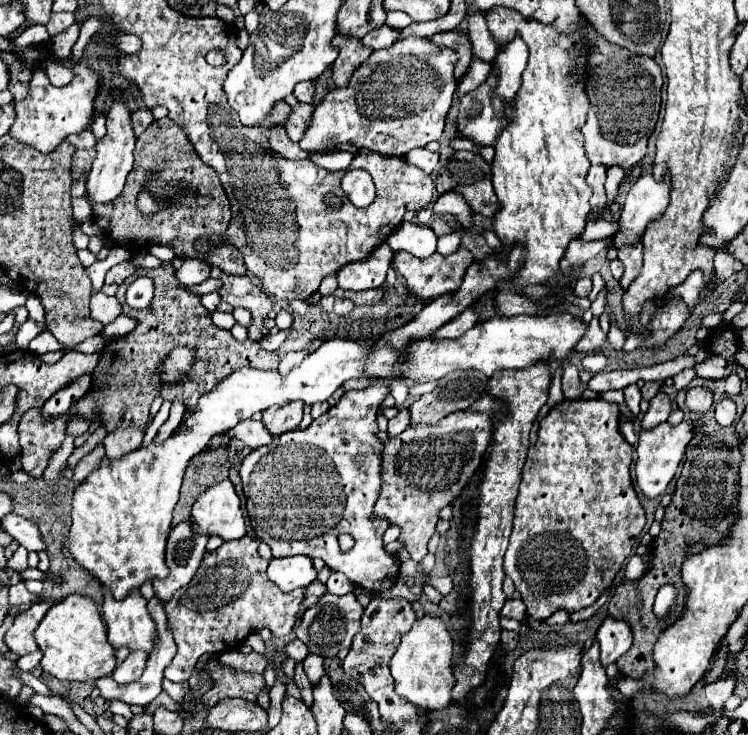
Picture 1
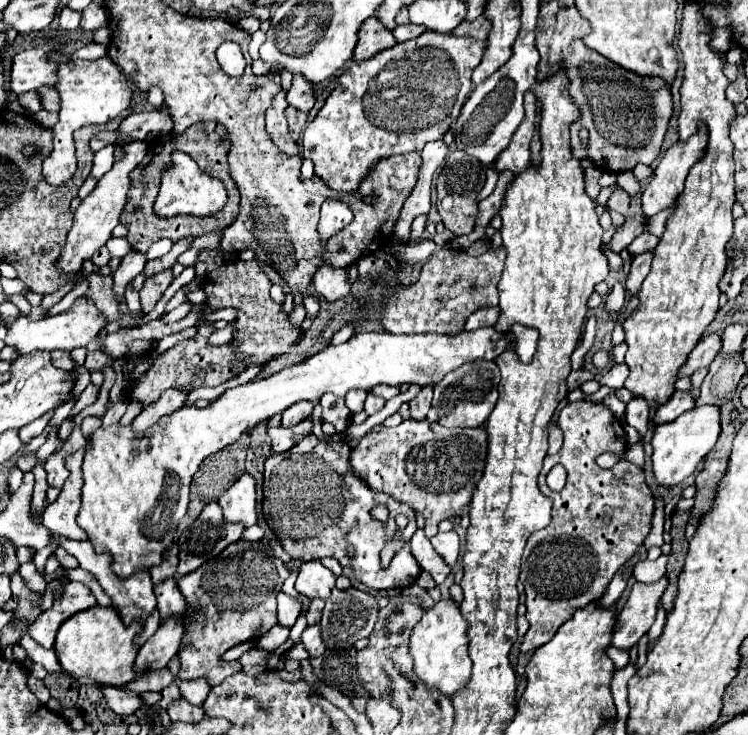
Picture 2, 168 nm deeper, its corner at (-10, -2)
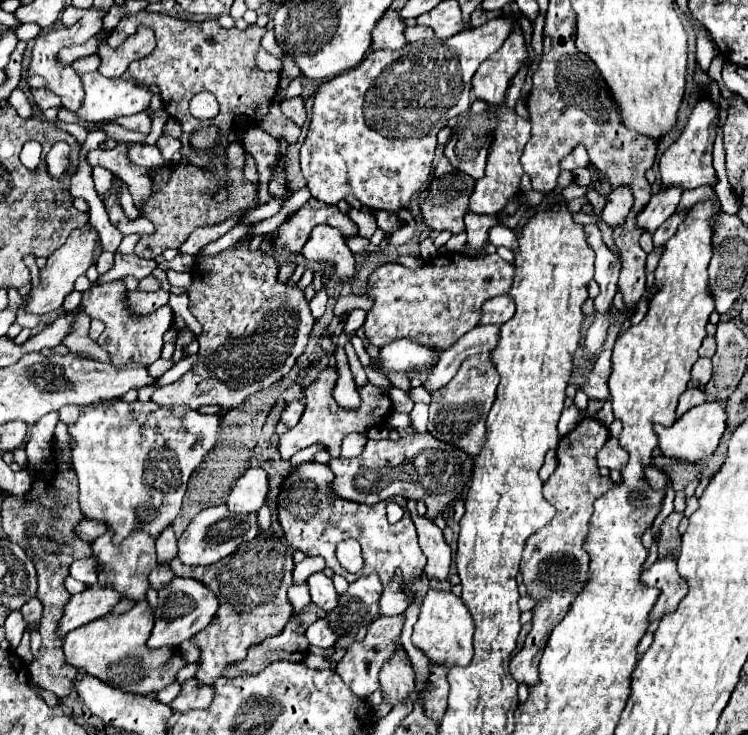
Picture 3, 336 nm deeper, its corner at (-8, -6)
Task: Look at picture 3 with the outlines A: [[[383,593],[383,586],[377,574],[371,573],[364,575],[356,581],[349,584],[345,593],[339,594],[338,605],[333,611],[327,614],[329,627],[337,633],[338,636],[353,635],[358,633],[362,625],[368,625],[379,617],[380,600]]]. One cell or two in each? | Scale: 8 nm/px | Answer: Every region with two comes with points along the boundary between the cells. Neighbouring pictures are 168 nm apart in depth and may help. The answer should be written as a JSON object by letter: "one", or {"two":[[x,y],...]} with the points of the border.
{"A":"one"}

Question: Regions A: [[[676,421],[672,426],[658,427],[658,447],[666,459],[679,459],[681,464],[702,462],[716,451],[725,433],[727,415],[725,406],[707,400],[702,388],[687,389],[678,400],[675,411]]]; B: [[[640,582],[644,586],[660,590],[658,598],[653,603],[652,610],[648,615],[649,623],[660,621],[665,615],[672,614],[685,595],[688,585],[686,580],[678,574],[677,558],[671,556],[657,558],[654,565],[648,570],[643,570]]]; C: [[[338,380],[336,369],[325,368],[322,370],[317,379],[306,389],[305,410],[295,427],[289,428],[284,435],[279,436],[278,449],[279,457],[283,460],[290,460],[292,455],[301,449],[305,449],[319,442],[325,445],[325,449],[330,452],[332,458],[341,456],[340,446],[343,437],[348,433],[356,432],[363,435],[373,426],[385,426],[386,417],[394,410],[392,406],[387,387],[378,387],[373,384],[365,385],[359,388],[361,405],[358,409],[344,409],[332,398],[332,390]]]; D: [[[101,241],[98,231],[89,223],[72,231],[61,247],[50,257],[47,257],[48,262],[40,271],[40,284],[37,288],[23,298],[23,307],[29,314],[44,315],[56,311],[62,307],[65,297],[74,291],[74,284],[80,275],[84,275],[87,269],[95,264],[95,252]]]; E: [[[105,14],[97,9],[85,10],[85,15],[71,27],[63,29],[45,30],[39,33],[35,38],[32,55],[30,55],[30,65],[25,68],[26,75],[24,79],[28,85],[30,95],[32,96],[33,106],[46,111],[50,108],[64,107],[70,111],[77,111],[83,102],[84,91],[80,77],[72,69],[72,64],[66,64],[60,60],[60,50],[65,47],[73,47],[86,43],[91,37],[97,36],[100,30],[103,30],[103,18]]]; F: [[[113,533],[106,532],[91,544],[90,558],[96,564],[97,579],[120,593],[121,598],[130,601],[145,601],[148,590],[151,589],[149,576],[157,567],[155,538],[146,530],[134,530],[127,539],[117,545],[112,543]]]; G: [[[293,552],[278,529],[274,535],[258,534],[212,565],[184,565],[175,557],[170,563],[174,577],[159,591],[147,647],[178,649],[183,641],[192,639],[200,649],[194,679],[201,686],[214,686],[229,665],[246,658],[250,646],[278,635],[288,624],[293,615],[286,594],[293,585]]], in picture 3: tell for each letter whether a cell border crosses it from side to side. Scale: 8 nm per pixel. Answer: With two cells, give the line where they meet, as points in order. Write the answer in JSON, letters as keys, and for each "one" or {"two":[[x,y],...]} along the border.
{"A":{"two":[[707,401],[692,406],[676,419]]},"B":"one","C":"one","D":"one","E":{"two":[[31,90],[33,88],[49,90],[60,100],[60,106]]},"F":"one","G":{"two":[[174,576],[195,578],[214,594],[218,602],[217,609],[210,621],[190,638]]}}

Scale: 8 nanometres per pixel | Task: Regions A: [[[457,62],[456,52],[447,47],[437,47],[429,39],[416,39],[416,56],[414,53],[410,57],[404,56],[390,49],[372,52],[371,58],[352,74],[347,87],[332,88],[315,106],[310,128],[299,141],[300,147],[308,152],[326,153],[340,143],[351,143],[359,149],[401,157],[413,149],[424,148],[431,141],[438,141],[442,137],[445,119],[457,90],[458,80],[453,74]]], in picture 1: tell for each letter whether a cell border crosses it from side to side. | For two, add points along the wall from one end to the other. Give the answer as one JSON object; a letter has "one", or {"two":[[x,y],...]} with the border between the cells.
{"A":"one"}

